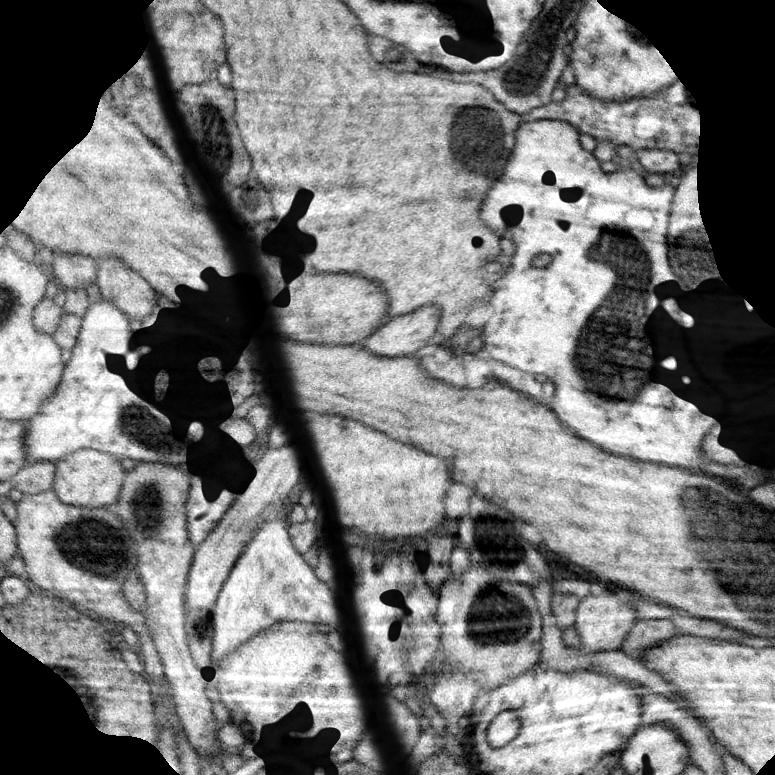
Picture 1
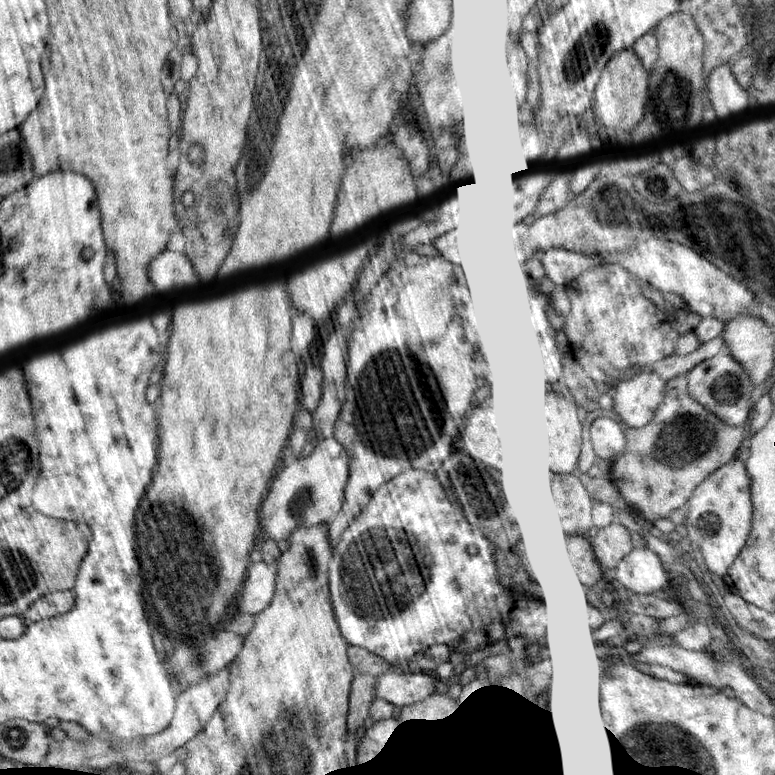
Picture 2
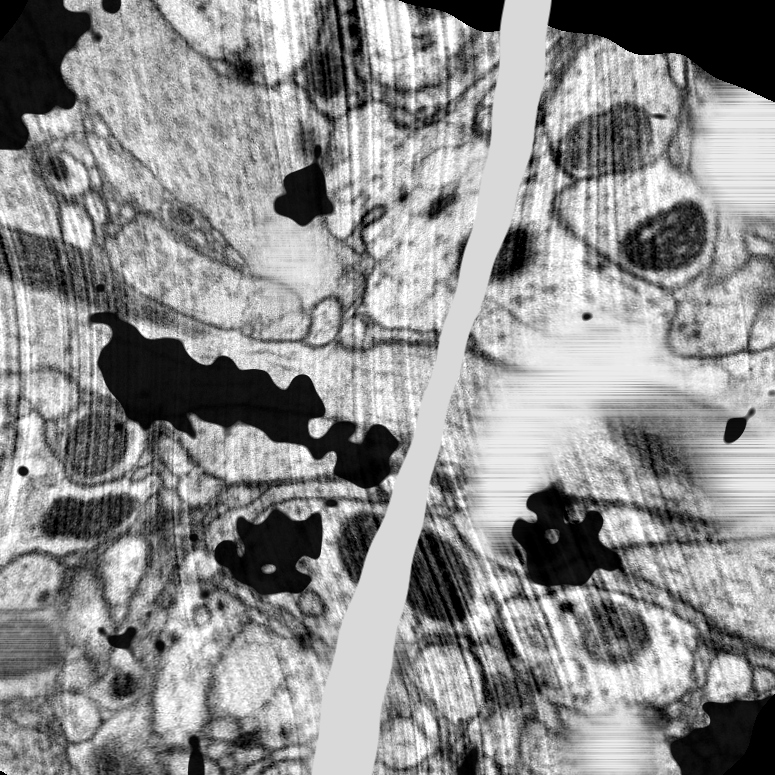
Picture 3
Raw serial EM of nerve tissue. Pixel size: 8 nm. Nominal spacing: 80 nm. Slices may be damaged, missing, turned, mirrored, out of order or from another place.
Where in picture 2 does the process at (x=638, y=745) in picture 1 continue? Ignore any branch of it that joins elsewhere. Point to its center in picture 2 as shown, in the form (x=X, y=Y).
(x=400, y=688)

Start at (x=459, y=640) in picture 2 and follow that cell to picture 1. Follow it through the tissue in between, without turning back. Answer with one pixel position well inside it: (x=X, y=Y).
(x=576, y=724)

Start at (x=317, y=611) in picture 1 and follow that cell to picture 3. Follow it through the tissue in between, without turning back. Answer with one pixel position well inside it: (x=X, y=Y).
(x=200, y=624)

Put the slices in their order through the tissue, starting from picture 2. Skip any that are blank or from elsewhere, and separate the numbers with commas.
2, 3, 1

